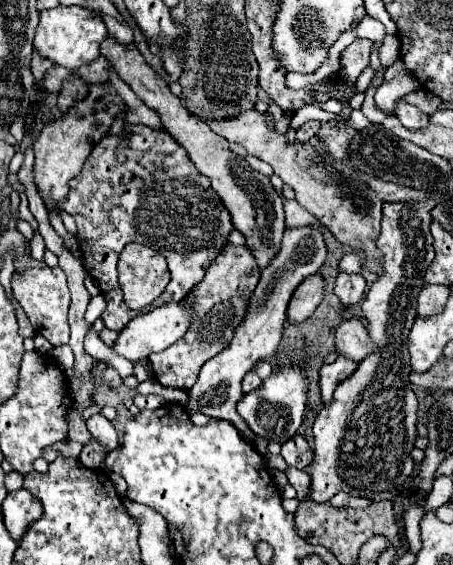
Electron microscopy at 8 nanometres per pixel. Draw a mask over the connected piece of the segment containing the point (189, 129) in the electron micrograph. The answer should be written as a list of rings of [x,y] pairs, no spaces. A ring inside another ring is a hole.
[[[109,35],[103,41],[103,55],[113,63],[115,71],[119,73],[119,77],[125,83],[131,85],[131,89],[137,93],[137,97],[143,99],[143,103],[147,107],[157,111],[157,115],[161,117],[163,129],[179,145],[183,145],[187,149],[191,161],[197,167],[197,171],[211,179],[211,187],[219,195],[219,199],[223,201],[225,209],[229,211],[233,227],[245,235],[245,247],[253,253],[253,257],[255,257],[255,261],[259,265],[259,271],[263,271],[271,263],[271,259],[279,253],[281,239],[283,239],[283,229],[285,229],[283,203],[281,203],[281,197],[277,195],[277,191],[271,187],[269,177],[265,177],[265,175],[257,173],[255,169],[251,169],[251,165],[245,159],[241,159],[239,155],[235,155],[229,149],[229,141],[227,139],[223,139],[221,135],[211,131],[209,125],[203,119],[199,119],[197,115],[191,115],[185,109],[185,105],[179,101],[179,97],[175,97],[169,91],[167,81],[163,81],[145,63],[143,55],[133,45],[131,47],[123,47]]]

